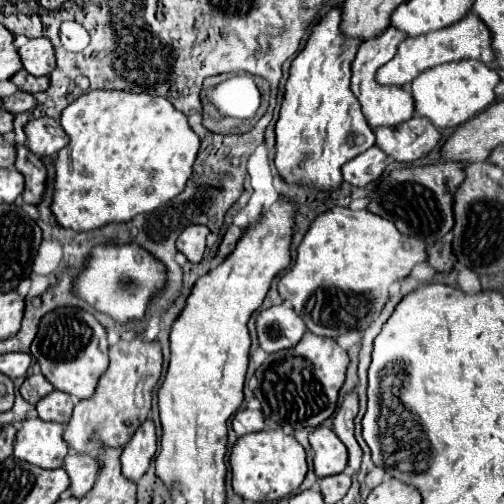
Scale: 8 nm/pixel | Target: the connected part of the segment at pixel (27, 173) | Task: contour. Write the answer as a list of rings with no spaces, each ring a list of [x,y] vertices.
[[[16,146],[16,170],[26,178],[26,188],[22,192],[24,202],[38,204],[46,184],[46,168],[42,160],[34,156],[26,146]]]

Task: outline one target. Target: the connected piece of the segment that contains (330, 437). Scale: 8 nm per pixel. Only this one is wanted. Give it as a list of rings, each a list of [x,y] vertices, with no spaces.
[[[318,426],[310,434],[310,446],[314,450],[314,472],[318,478],[340,474],[346,468],[348,452],[340,438],[326,426]]]

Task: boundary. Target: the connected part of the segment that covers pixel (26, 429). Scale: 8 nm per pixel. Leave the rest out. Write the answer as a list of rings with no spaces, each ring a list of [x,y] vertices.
[[[40,418],[24,420],[16,434],[14,456],[40,468],[60,468],[68,454],[62,434],[64,426],[58,422],[44,422]]]

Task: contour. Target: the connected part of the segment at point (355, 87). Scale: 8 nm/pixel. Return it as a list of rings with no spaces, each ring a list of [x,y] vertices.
[[[388,26],[384,32],[380,32],[380,36],[372,38],[372,40],[364,40],[358,54],[356,54],[356,60],[352,62],[352,92],[360,100],[362,112],[364,112],[364,116],[366,116],[366,120],[372,128],[396,126],[396,124],[406,122],[414,116],[412,94],[410,94],[408,88],[392,88],[392,86],[376,84],[378,68],[396,54],[396,48],[404,38],[406,38],[404,32],[400,32],[398,28]]]

